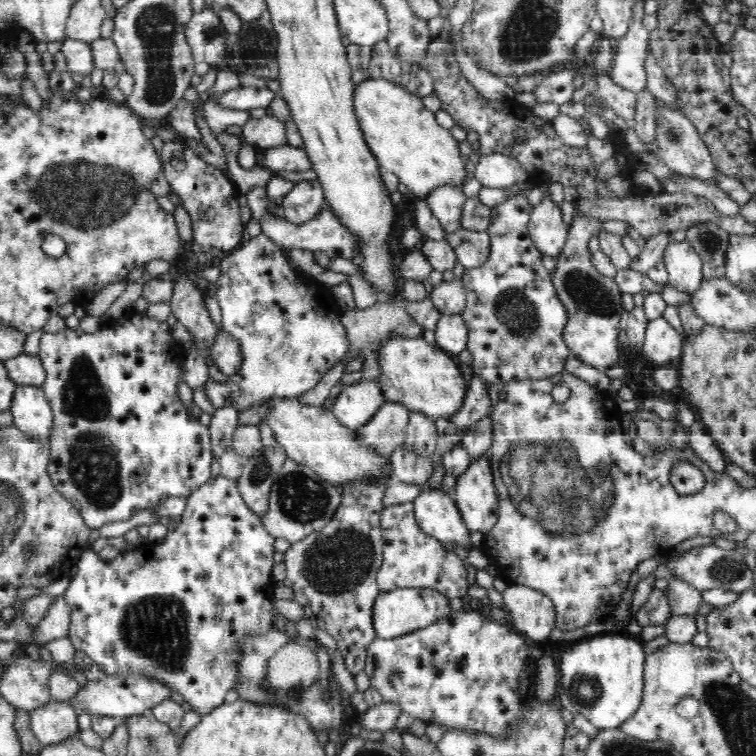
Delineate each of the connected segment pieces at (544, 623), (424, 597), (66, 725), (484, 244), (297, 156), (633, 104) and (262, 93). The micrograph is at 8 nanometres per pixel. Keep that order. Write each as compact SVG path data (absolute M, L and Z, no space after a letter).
M508 585L501 594L512 630L529 641L546 643L556 621L553 600L543 592L522 585Z
M400 588L390 592L380 592L374 600L373 623L378 637L397 639L418 629L434 624L435 621L449 615L449 599L433 588Z
M52 700L28 714L30 728L44 746L60 746L66 740L78 737L77 714L70 703Z
M462 229L446 236L460 264L466 269L482 266L490 254L490 237L487 232Z
M288 144L285 147L261 151L257 148L255 151L257 163L273 171L304 172L311 169L311 163L302 146L293 147Z
M610 74L597 75L595 92L606 101L607 106L612 108L619 117L628 123L633 123L637 109L636 93L620 88Z
M243 87L234 88L230 92L224 92L220 96L205 95L203 99L214 101L214 103L222 105L222 107L233 108L234 110L244 111L252 110L252 108L268 109L272 100L276 98L275 93L270 91L268 87L255 88Z

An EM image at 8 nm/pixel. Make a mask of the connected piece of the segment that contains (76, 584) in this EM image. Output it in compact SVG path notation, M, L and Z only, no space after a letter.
M221 475L206 484L202 484L198 491L189 496L186 508L178 526L170 528L166 538L159 544L150 542L135 548L130 552L122 552L113 560L106 561L100 559L94 551L87 549L78 558L79 568L74 577L70 577L69 586L63 594L64 600L71 608L71 624L68 638L76 650L85 652L94 662L94 667L103 676L122 676L128 677L130 674L140 674L147 678L157 678L162 683L168 685L170 689L177 690L184 696L188 706L196 710L200 716L206 716L214 711L214 708L222 706L224 700L229 700L226 696L228 690L233 690L236 680L238 680L237 658L239 648L246 635L257 635L268 632L274 627L272 614L273 610L273 578L272 568L277 562L273 559L274 537L264 529L261 519L250 507L246 505L238 490L237 481L226 479Z

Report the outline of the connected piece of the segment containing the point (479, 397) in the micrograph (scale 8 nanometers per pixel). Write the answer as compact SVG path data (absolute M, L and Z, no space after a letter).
M474 373L467 390L463 408L457 416L454 416L454 420L448 420L450 423L449 431L453 432L456 426L458 428L472 427L490 415L491 399L483 379Z

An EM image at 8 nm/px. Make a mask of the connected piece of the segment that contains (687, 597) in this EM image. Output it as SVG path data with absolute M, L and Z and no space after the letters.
M671 576L668 581L665 593L669 600L671 616L696 616L698 608L702 606L702 593L679 578Z

